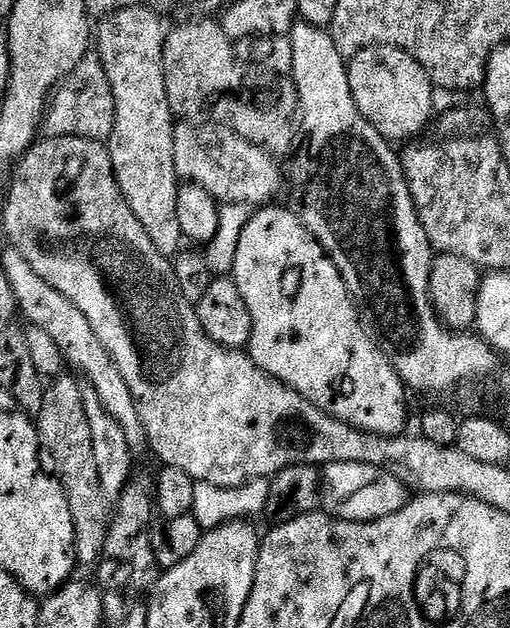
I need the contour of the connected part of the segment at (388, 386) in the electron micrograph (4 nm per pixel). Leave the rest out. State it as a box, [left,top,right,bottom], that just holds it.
[232,204,407,438]

